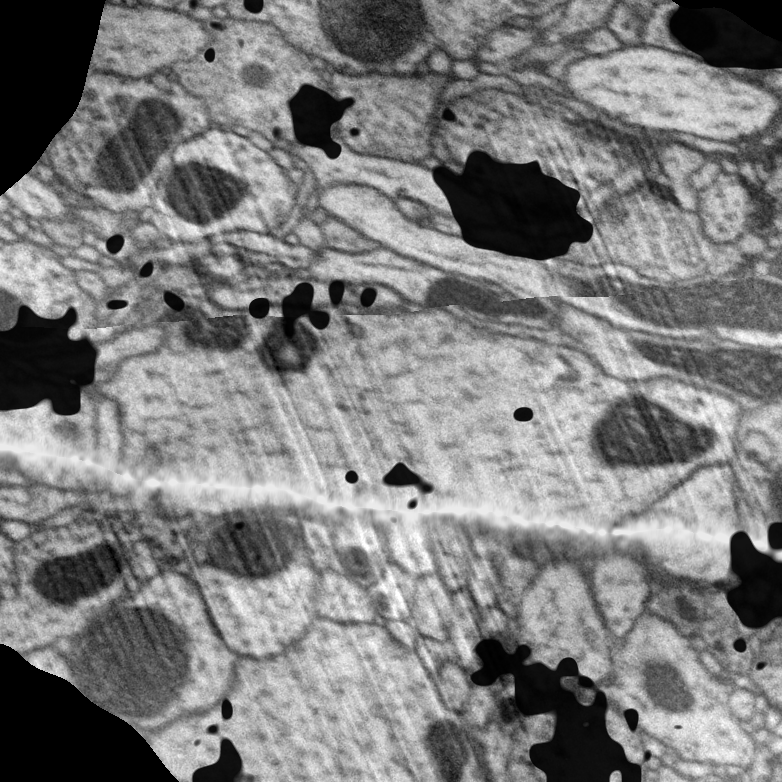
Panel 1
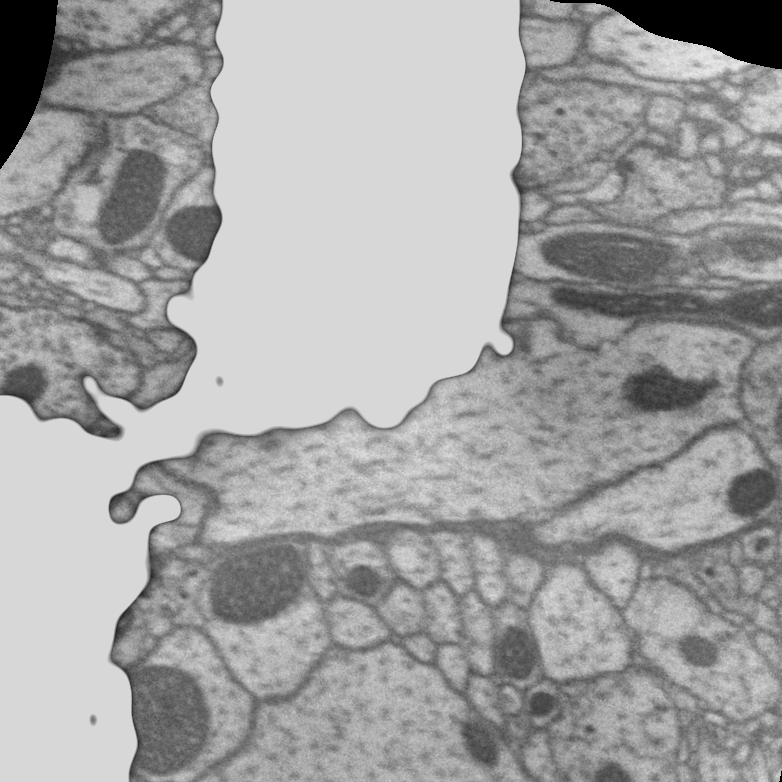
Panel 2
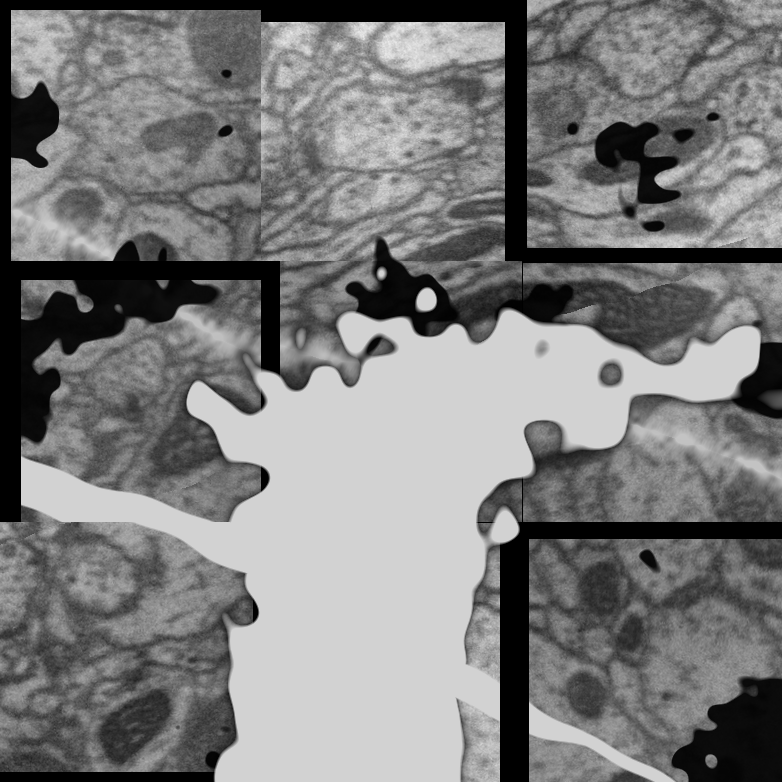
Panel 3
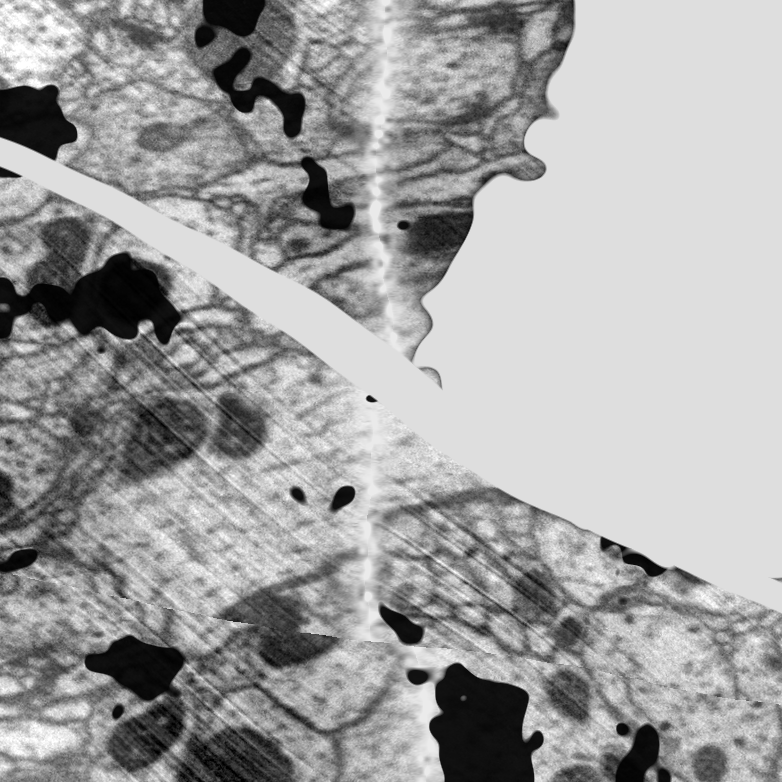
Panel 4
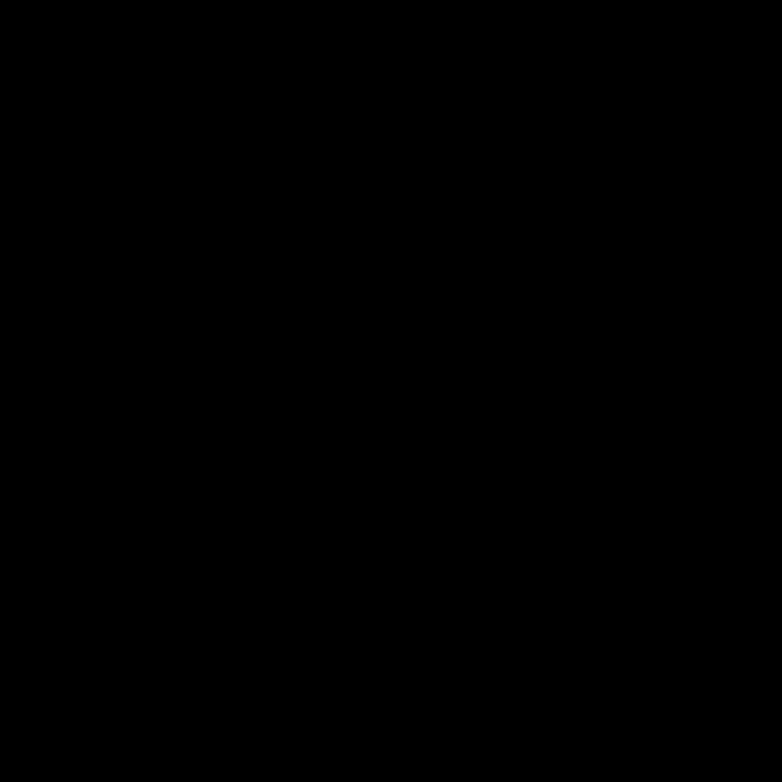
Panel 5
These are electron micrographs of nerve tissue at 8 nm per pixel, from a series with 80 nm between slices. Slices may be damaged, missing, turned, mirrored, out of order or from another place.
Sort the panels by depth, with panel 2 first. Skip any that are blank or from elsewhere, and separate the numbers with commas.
2, 1, 4, 3

